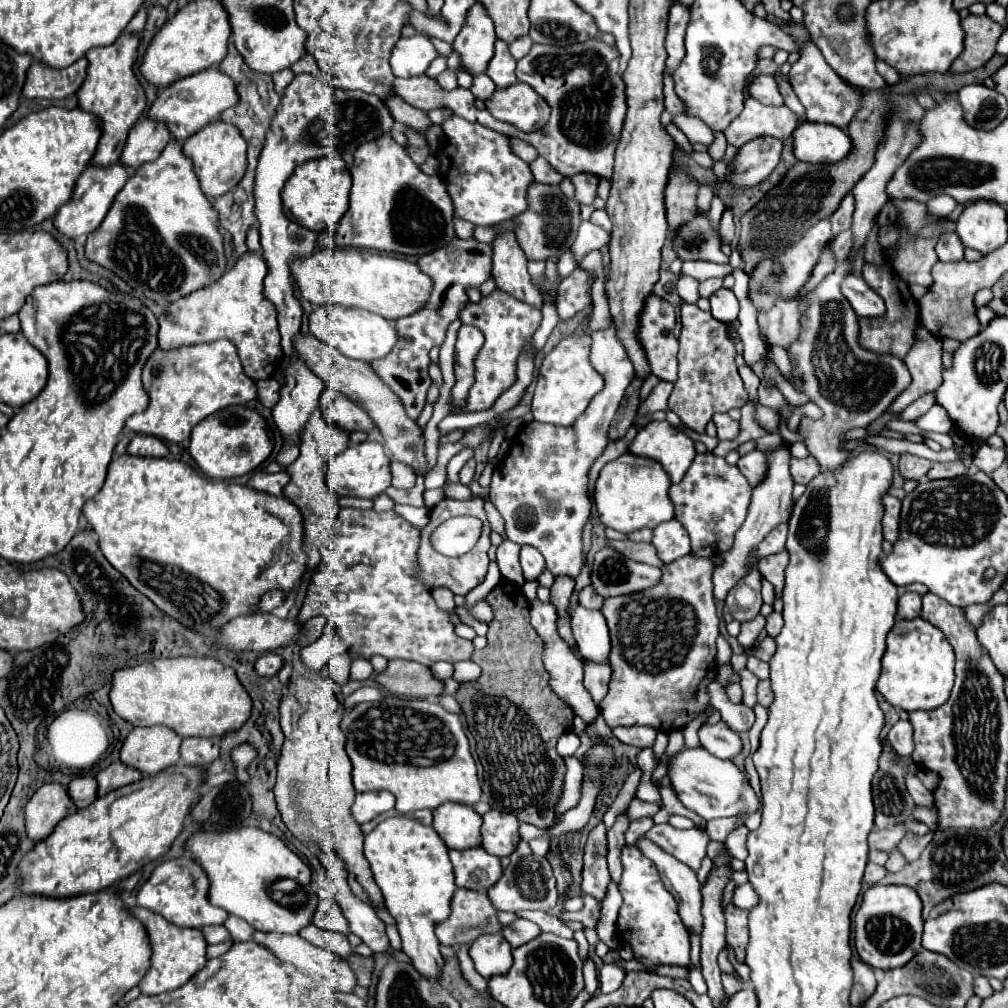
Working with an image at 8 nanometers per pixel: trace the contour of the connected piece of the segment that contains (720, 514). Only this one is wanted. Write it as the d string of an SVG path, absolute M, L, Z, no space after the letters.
M713 453L697 455L685 481L671 487L671 501L675 503L675 519L685 527L691 537L691 555L711 557L715 563L721 561L721 553L733 545L735 531L743 525L745 513L751 499L751 485L745 481L737 467L727 465L725 459Z

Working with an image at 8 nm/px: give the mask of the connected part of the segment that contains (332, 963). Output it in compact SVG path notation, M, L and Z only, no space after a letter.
M253 931L253 941L263 945L265 949L269 949L277 959L285 961L285 963L291 963L293 967L297 967L301 973L313 977L313 979L323 979L327 977L327 981L331 985L335 985L339 991L345 991L345 993L351 993L353 987L357 985L357 979L355 979L355 973L351 971L351 967L347 965L345 959L341 959L339 955L331 953L329 949L321 949L321 947L315 947L311 945L309 941L305 941L303 937L299 935L289 935L289 933L263 933L263 931Z

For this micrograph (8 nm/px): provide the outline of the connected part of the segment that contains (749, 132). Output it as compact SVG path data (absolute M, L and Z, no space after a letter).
M747 97L745 109L737 119L731 121L729 129L725 129L728 144L741 147L753 137L771 135L777 139L787 139L795 131L797 119L789 113L787 107L767 107L761 101Z

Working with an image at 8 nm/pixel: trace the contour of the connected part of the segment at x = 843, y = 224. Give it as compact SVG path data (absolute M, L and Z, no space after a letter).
M851 193L845 195L845 199L841 201L839 209L831 215L831 225L833 225L833 235L839 235L841 231L851 227L851 215L855 211L855 199Z

